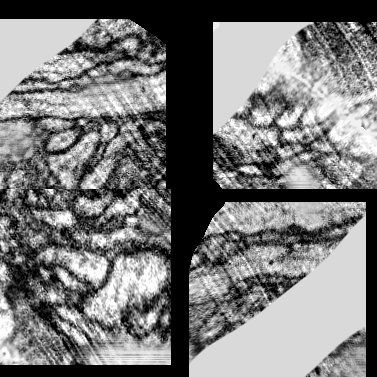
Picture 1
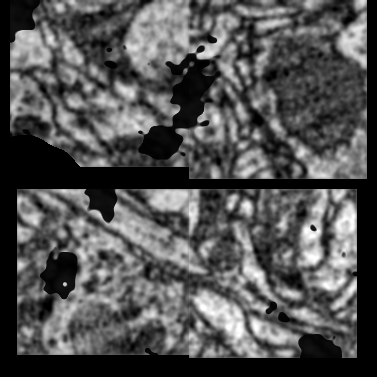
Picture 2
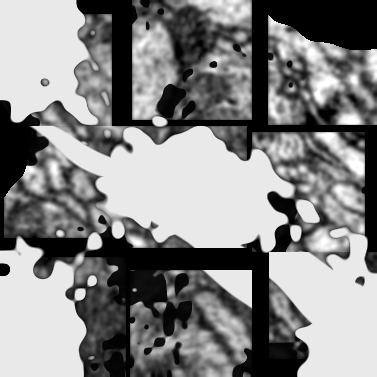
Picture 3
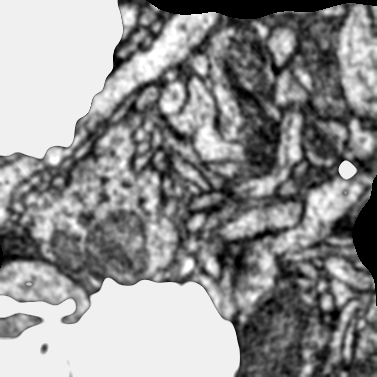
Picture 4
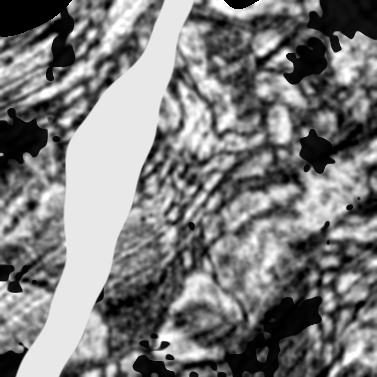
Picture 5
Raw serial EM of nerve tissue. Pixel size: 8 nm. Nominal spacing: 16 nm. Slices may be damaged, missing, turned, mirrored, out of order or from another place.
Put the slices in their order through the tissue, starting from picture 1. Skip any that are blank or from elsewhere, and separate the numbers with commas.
1, 2, 4, 3, 5

